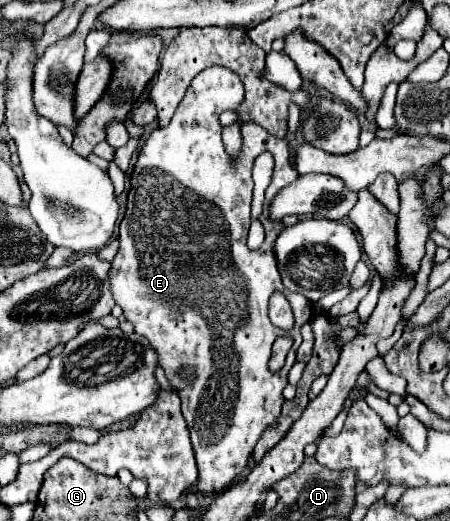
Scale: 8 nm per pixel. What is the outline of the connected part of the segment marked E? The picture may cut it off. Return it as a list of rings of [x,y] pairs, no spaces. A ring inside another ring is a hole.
[[[208,67],[204,69],[202,73],[196,75],[196,79],[190,83],[184,99],[180,101],[170,125],[166,127],[160,127],[156,131],[152,131],[152,135],[148,137],[148,141],[144,143],[140,155],[138,155],[138,161],[134,165],[134,171],[132,171],[132,177],[130,177],[130,193],[128,193],[128,205],[126,205],[126,215],[120,223],[120,249],[118,249],[118,255],[114,257],[112,261],[112,269],[110,269],[110,281],[112,281],[112,293],[114,293],[114,299],[116,303],[124,309],[124,315],[126,319],[134,325],[134,331],[148,337],[150,345],[154,345],[154,349],[158,349],[158,361],[160,361],[160,367],[166,371],[166,377],[168,381],[172,383],[172,387],[178,389],[178,395],[182,399],[182,413],[184,413],[184,419],[188,423],[188,429],[190,429],[190,437],[192,437],[192,445],[194,445],[194,453],[196,453],[196,463],[198,463],[198,483],[196,483],[196,491],[198,495],[202,497],[210,497],[218,491],[224,491],[232,485],[232,481],[248,467],[248,459],[254,451],[254,445],[258,443],[260,435],[264,433],[266,427],[270,427],[278,415],[280,415],[280,409],[282,409],[282,403],[284,403],[284,395],[282,395],[282,389],[286,387],[288,383],[288,371],[290,367],[294,365],[296,361],[296,349],[300,347],[302,343],[302,335],[300,335],[300,327],[304,323],[308,323],[312,319],[312,303],[306,301],[306,297],[298,295],[298,293],[290,293],[286,291],[286,287],[282,285],[282,279],[280,279],[280,271],[278,271],[278,259],[274,255],[274,243],[278,239],[278,235],[284,231],[284,223],[280,219],[270,219],[270,203],[274,201],[274,197],[278,195],[278,191],[286,185],[290,185],[292,181],[298,179],[298,171],[294,169],[292,165],[292,159],[290,159],[290,147],[288,147],[288,141],[286,139],[278,139],[274,135],[270,135],[266,129],[258,127],[256,123],[244,123],[242,125],[242,149],[236,157],[230,157],[224,149],[224,143],[222,143],[222,125],[218,123],[218,115],[222,113],[222,109],[236,109],[236,105],[242,101],[244,97],[244,89],[242,89],[242,81],[238,79],[238,75],[234,75],[230,69],[226,67]],[[262,151],[270,151],[274,155],[274,161],[276,161],[276,167],[274,167],[274,175],[272,175],[272,183],[268,185],[266,189],[266,201],[264,201],[264,213],[260,217],[262,225],[264,225],[264,231],[266,231],[266,239],[262,243],[260,249],[252,251],[246,247],[246,237],[248,237],[248,229],[250,229],[250,201],[252,201],[252,189],[254,189],[254,181],[252,181],[252,165],[254,165],[254,159],[262,153]],[[274,291],[282,291],[286,295],[286,299],[290,301],[292,305],[292,311],[294,311],[294,317],[296,317],[296,325],[294,329],[278,329],[270,323],[268,319],[268,299]],[[282,335],[288,335],[294,339],[294,345],[286,357],[286,365],[278,371],[278,373],[270,373],[268,371],[268,359],[270,359],[270,347],[274,343],[276,337],[282,337]],[[184,367],[190,367],[194,371],[194,381],[192,383],[186,383],[178,371],[184,369]]]

